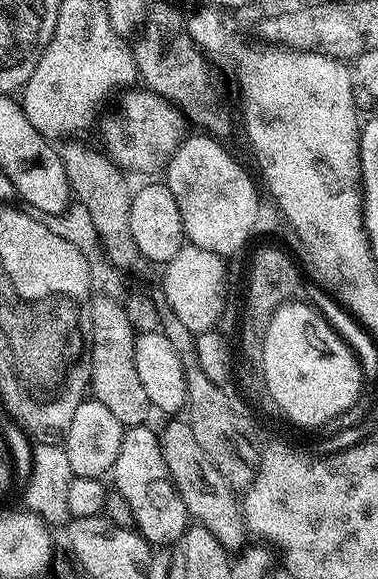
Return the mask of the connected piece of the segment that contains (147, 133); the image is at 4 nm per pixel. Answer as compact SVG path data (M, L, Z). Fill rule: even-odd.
M131 87L124 90L122 95L117 111L107 116L101 123L101 139L105 142L103 151L117 167L126 173L134 171L137 175L149 175L145 177L160 176L168 167L170 157L186 138L184 112L176 104L172 104L146 87Z

